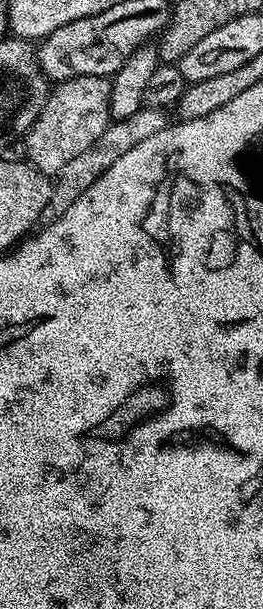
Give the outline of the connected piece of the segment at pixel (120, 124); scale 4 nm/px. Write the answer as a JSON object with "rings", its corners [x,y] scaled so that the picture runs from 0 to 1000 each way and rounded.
{"rings":[[[544,172],[540,179],[502,184],[502,190],[422,199],[384,220],[380,230],[365,230],[350,243],[304,250],[304,256],[289,256],[262,269],[243,269],[236,281],[202,294],[205,307],[190,312],[190,327],[179,328],[175,340],[152,345],[156,363],[205,365],[228,355],[243,355],[243,348],[274,342],[289,327],[335,315],[335,309],[350,309],[376,289],[411,276],[426,276],[426,269],[441,269],[441,263],[456,263],[471,250],[490,250],[494,245],[517,243],[517,236],[563,230],[563,223],[593,223],[593,217],[620,213],[639,205],[631,187],[627,179]]]}

